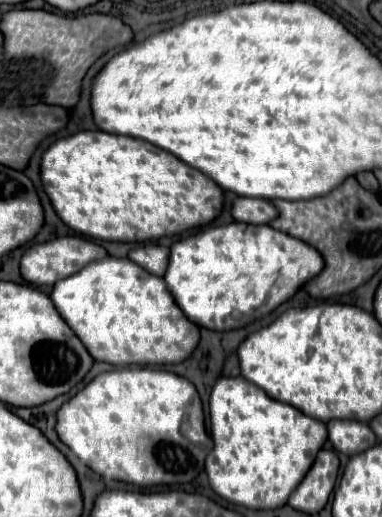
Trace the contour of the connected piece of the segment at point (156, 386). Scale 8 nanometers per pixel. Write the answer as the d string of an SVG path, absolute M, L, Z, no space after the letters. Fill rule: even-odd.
M122 367L96 375L84 389L62 403L56 413L56 433L60 441L98 475L138 487L192 481L204 469L204 459L212 447L194 385L176 373L150 367Z

